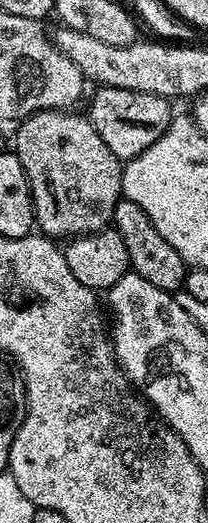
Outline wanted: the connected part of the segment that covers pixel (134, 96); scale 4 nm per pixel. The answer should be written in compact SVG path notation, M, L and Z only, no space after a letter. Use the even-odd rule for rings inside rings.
M97 86L94 91L93 103L87 111L89 123L99 136L103 136L103 144L107 144L107 148L111 148L111 152L122 160L139 156L151 148L151 144L169 130L175 117L175 110L169 107L172 106L170 99L163 96L120 90L114 86Z

